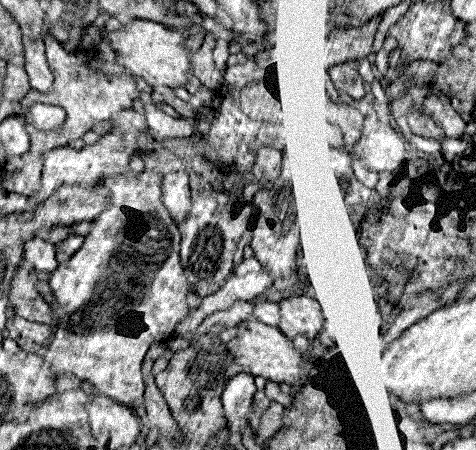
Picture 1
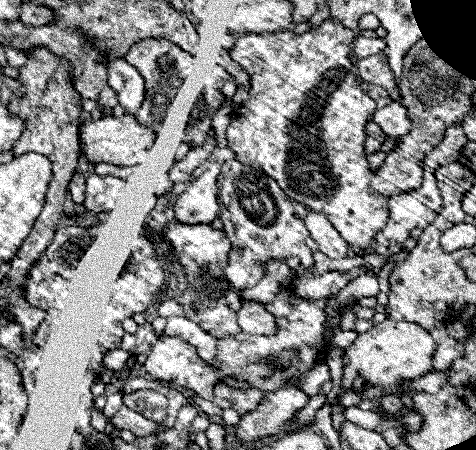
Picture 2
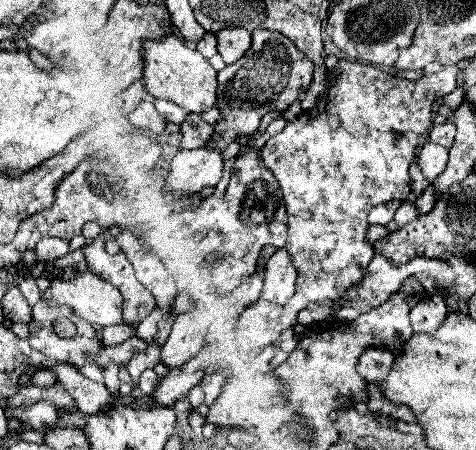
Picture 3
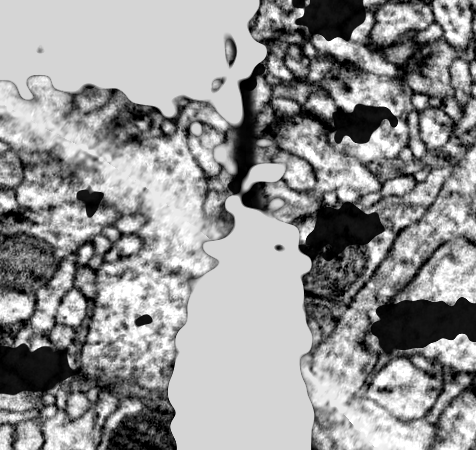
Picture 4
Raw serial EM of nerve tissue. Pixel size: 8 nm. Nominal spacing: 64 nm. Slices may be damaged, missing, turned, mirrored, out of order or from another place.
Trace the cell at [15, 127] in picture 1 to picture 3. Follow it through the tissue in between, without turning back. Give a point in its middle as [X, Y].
[427, 315]

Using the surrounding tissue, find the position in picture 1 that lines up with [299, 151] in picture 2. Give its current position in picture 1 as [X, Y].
[142, 269]

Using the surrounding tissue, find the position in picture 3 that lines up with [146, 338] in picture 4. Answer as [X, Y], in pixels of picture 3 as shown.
[370, 120]

